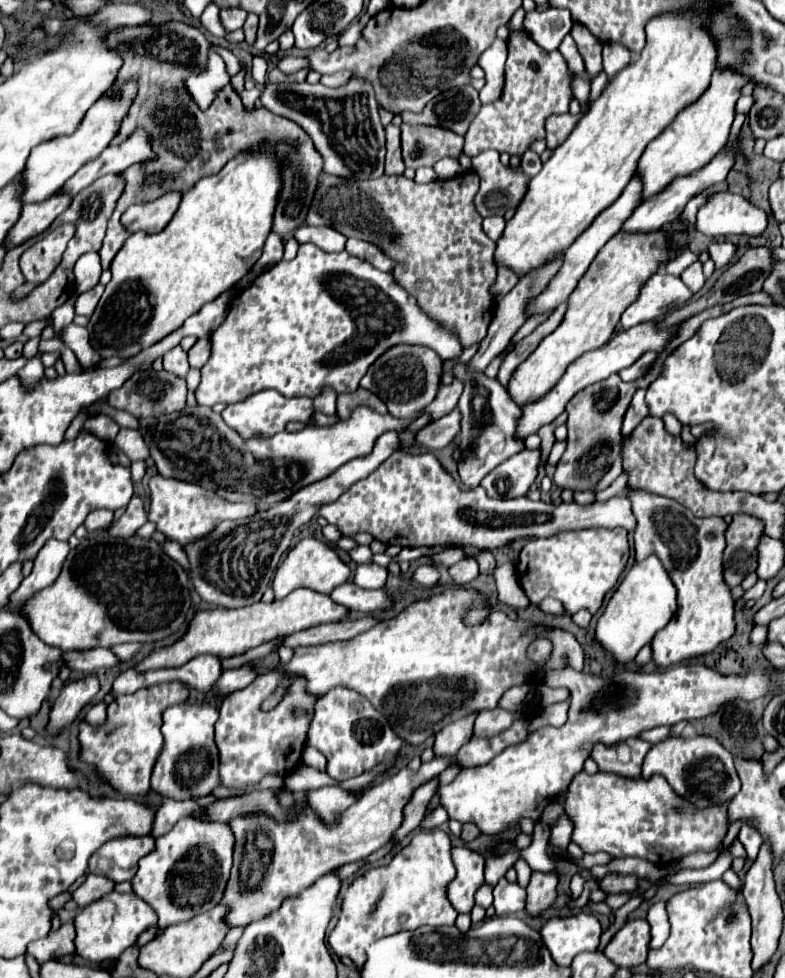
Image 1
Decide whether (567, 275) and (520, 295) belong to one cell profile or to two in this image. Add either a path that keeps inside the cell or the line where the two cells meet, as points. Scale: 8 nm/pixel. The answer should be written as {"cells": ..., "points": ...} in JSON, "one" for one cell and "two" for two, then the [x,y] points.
{"cells":"two","points":[[528,318],[526,316],[528,302],[537,298],[545,290],[549,281],[557,274],[558,268],[561,268],[562,265],[563,255]]}

